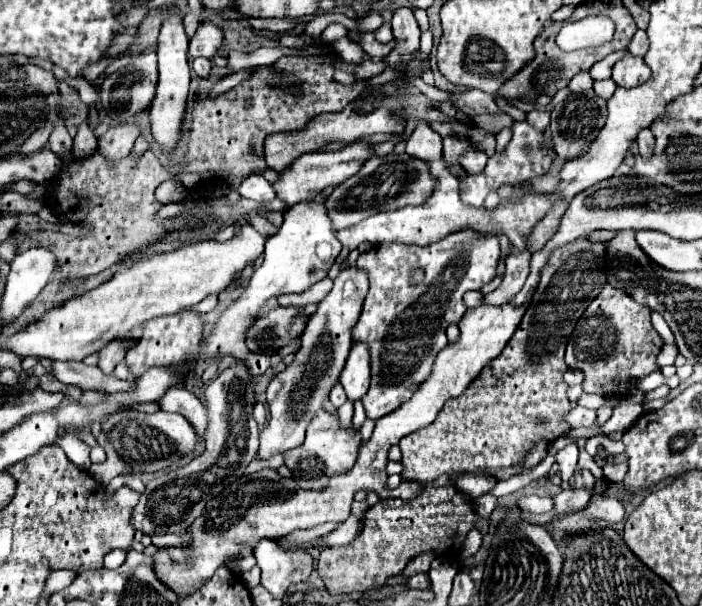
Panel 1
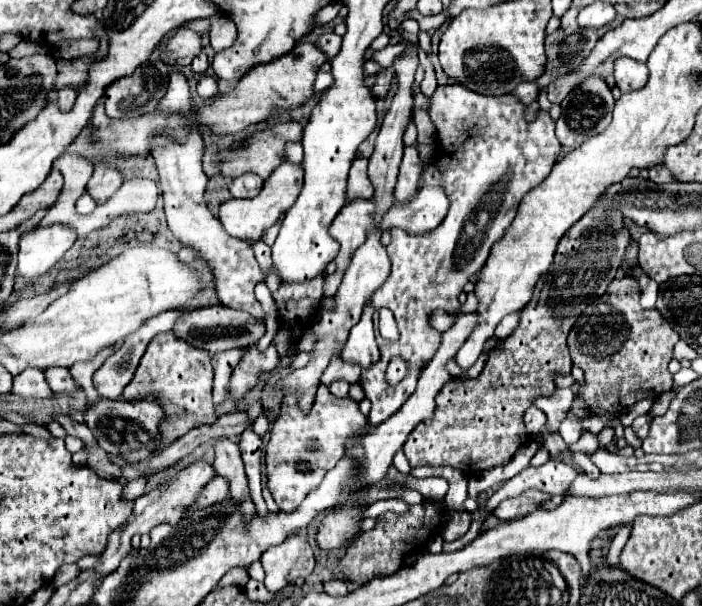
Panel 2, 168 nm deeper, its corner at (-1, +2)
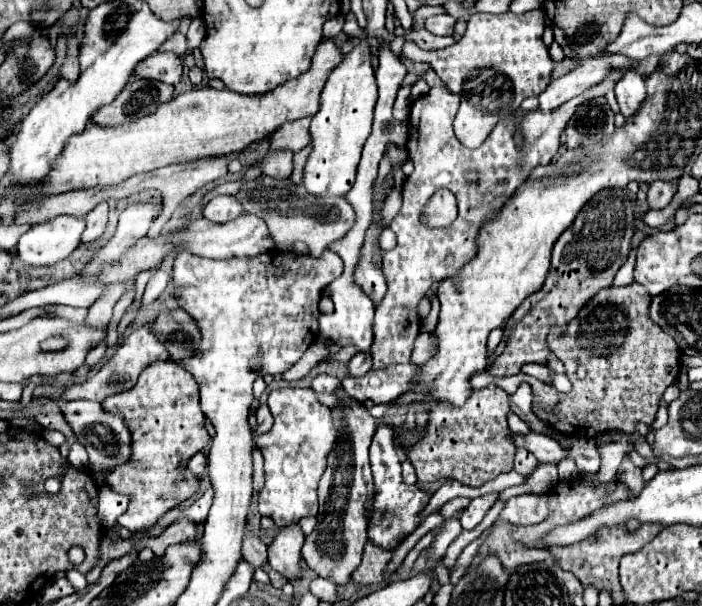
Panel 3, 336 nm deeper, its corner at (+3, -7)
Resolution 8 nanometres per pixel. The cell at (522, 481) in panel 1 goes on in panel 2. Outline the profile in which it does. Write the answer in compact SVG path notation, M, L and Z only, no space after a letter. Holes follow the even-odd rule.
M393 465L389 467L385 479L389 483L397 483L397 485L403 485L403 487L409 487L409 489L417 489L425 499L431 499L431 501L443 501L445 493L449 491L449 483L445 479L441 479L441 477L415 479L415 477L399 473Z

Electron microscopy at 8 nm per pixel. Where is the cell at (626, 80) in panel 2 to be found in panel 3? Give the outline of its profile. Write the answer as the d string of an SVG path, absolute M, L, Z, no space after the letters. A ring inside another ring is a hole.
M625 72L625 76L615 86L615 96L617 96L617 102L619 102L621 114L625 118L633 116L647 98L643 76L637 74L637 72Z

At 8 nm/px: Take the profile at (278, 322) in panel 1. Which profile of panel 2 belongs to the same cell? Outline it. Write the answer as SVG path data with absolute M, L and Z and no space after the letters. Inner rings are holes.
M215 305L215 307L205 307L205 309L197 309L197 311L185 313L175 323L173 331L179 337L183 337L185 341L191 341L191 345L209 351L209 355L215 355L215 353L225 351L225 349L249 347L249 345L257 343L265 335L265 323L261 319L251 317L245 311L237 311L237 309L223 307L223 305Z

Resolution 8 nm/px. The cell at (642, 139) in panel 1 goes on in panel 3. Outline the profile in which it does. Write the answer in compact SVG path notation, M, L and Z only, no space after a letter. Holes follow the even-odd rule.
M669 182L669 184L651 184L649 192L647 192L647 198L649 198L649 206L653 210L663 210L671 204L673 200L673 192L675 190L675 184Z

